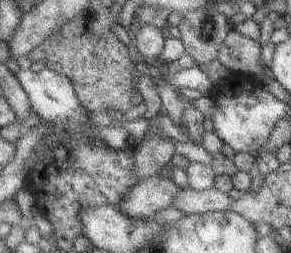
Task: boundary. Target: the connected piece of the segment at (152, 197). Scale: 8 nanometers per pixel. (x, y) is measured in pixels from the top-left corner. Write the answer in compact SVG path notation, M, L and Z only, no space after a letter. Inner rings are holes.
M145 177L125 192L125 198L121 198L117 208L131 217L153 216L173 206L173 198L177 198L179 189L171 178Z

